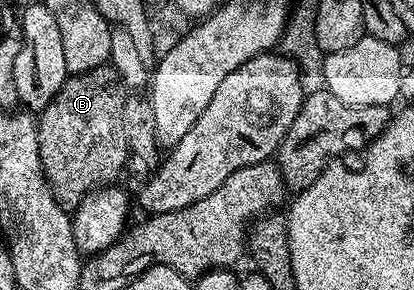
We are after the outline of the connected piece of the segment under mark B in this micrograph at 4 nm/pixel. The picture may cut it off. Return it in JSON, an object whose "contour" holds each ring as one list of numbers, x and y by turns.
{"contour":[[109,64,98,66,89,72,81,72,68,77,63,87,49,100,45,109,38,111,37,148,41,156,41,168,47,177,49,188,61,204,61,208,68,212,78,210,79,206,87,199,88,194,106,187,116,181,115,177,123,170,123,165,129,159,129,151,122,120,122,105,128,96,121,76]]}

